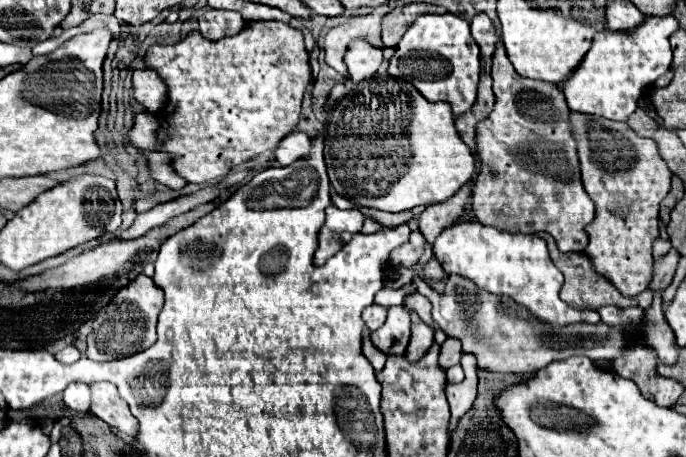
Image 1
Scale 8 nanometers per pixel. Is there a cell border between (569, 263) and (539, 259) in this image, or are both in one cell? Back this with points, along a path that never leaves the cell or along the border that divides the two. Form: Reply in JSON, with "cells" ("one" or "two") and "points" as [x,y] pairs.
{"cells":"two","points":[[540,234],[547,243],[553,264],[562,272],[562,277],[564,277],[564,284],[559,294],[563,302],[581,310],[597,311]]}

